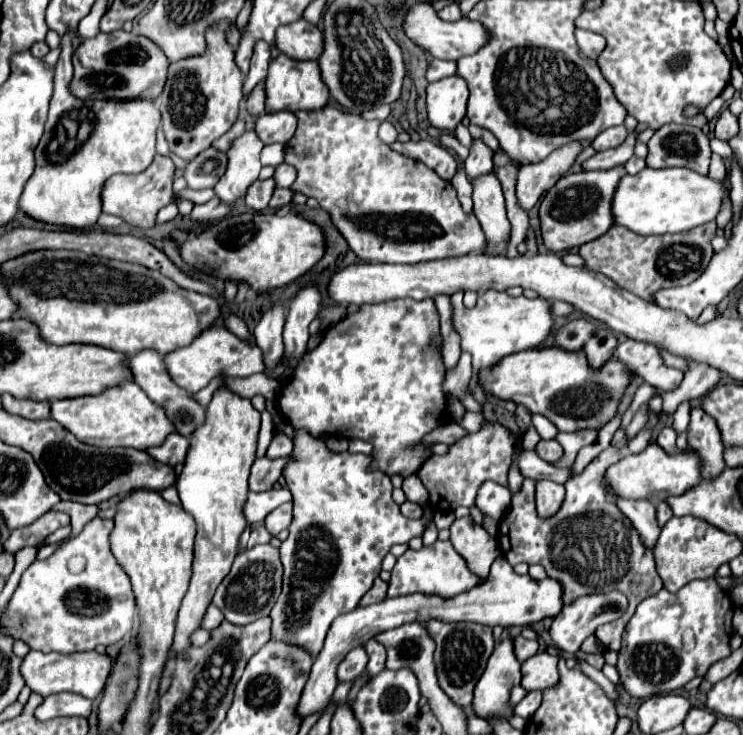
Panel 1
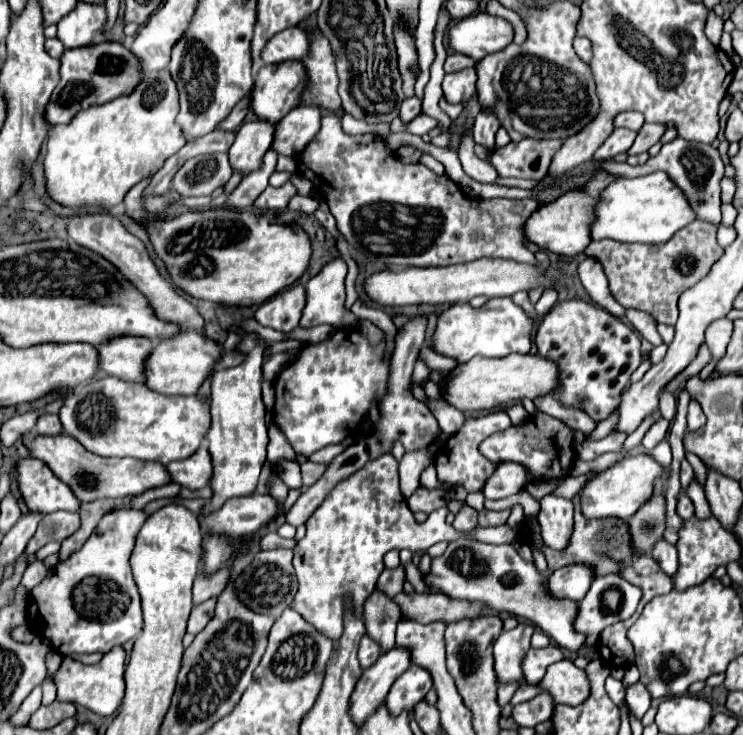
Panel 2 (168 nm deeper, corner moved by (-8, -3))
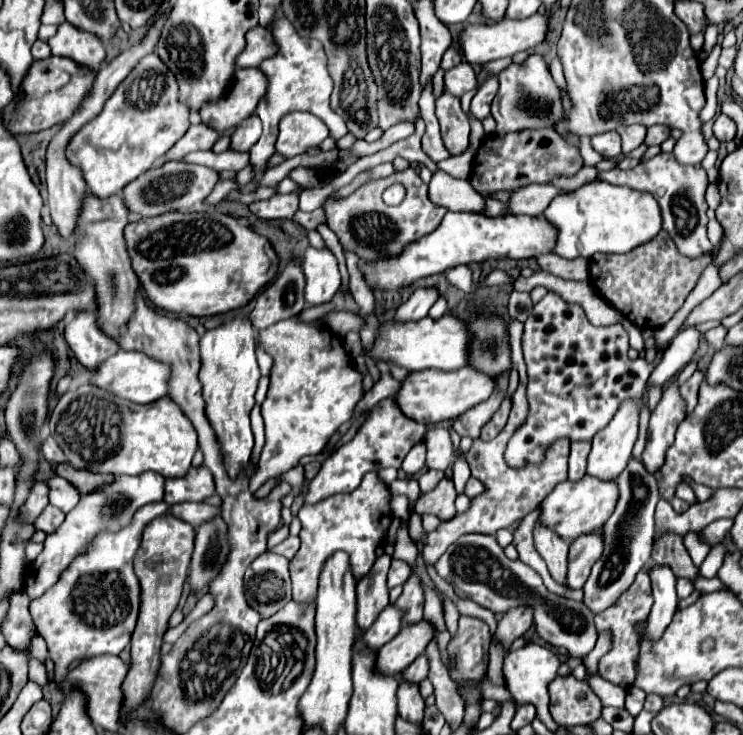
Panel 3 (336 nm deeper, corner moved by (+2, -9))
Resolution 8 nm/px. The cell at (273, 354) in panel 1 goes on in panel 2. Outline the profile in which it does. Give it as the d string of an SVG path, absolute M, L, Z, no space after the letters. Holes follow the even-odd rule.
M294 284L286 290L282 290L278 296L272 296L268 302L264 302L254 318L262 326L272 326L274 330L290 332L298 326L302 310L306 304L306 292L302 284Z

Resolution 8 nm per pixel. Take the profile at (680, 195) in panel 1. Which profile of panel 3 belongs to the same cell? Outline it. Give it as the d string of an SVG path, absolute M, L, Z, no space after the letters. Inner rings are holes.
M590 182L572 194L556 196L544 210L546 220L558 228L554 254L562 258L590 258L594 252L630 252L658 236L662 230L662 210L650 192L608 182Z

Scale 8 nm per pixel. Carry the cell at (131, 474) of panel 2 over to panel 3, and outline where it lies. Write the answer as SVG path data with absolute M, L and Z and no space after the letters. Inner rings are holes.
M54 464L52 468L54 468L56 476L62 476L72 486L76 486L76 490L80 492L80 496L90 494L90 492L98 490L100 486L112 484L116 480L114 474L94 474L90 470L80 470L80 468L74 468L70 464Z

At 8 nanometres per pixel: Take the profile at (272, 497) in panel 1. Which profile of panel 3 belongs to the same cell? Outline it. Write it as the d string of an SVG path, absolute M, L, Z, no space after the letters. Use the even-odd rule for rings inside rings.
M184 502L184 504L174 504L170 506L170 514L174 514L176 518L188 522L194 530L198 530L204 522L210 522L212 518L222 514L220 506L212 506L212 504L194 504L194 502Z

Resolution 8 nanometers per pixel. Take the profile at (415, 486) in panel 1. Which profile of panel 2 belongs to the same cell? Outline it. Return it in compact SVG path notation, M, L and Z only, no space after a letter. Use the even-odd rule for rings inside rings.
M430 464L430 466L422 472L420 484L422 484L422 486L426 486L426 488L430 488L430 490L438 486L438 478L436 478L436 468L434 468L434 464Z

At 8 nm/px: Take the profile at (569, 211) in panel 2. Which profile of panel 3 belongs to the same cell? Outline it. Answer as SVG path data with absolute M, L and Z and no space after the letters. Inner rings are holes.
M448 212L440 222L438 230L410 244L402 258L394 262L376 262L374 266L360 260L360 270L372 290L396 290L406 284L412 284L418 278L440 274L446 268L458 264L472 264L480 260L500 260L500 258L536 258L540 254L554 252L558 238L556 226L542 216L502 216L488 218L474 212Z

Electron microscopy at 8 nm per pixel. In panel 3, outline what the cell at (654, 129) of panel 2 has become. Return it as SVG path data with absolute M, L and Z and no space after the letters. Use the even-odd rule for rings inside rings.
M650 126L644 144L646 146L660 146L668 136L670 136L670 128L668 126Z

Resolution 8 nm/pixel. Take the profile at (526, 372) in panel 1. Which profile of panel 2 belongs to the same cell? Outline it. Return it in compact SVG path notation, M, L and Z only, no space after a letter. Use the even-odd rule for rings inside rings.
M512 354L506 358L472 358L466 364L458 364L444 378L444 400L462 410L490 410L522 400L524 396L534 400L540 394L550 394L556 388L556 364L540 358L538 354Z

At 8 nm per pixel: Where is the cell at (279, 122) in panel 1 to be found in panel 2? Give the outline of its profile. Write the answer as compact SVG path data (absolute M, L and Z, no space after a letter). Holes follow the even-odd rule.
M304 106L290 110L278 124L272 148L282 156L296 158L304 146L308 146L320 130L322 112L316 106Z

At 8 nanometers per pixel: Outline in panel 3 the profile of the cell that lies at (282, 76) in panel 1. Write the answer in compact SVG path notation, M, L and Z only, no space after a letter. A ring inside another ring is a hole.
M240 68L234 74L234 86L230 86L230 94L218 102L202 106L200 118L218 132L236 128L240 122L256 114L256 106L264 98L262 94L266 94L264 72L260 68Z

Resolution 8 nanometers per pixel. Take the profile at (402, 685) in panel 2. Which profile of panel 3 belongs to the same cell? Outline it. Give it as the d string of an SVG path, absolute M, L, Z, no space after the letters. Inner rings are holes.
M422 654L418 656L404 672L402 672L402 680L410 682L410 684L420 684L424 678L428 676L428 658Z

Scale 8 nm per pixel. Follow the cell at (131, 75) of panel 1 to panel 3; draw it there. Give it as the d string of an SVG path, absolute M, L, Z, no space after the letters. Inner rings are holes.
M50 56L46 60L36 60L30 66L26 82L22 82L22 94L18 94L14 104L6 106L2 112L4 126L12 134L34 134L56 124L66 124L80 110L82 100L90 96L94 78L96 74L90 68L78 66L78 62L72 62L70 58Z

